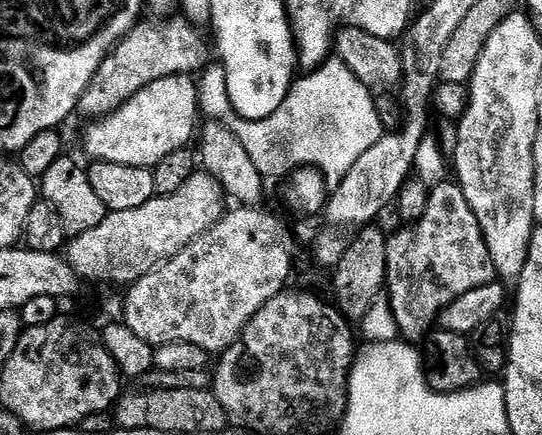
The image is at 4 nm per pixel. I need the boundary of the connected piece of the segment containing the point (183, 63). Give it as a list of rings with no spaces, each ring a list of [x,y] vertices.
[[[183,17],[150,22],[136,23],[135,28],[110,52],[111,55],[104,58],[99,72],[91,79],[77,108],[78,114],[84,115],[84,120],[94,121],[113,114],[153,81],[204,70],[203,39],[199,36],[201,31],[198,26]]]

